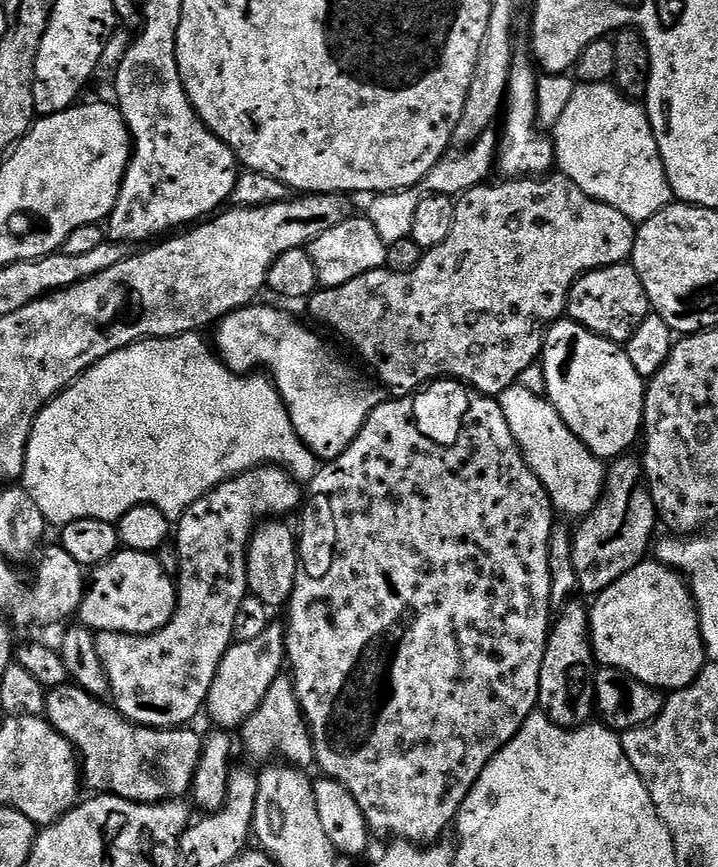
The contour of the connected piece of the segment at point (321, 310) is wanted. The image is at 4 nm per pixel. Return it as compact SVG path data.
M544 174L539 178L504 178L499 182L501 184L496 185L485 182L460 193L455 201L454 226L450 226L446 242L427 249L421 255L418 266L414 266L414 270L390 272L387 267L376 268L373 272L367 272L358 278L350 278L350 282L337 288L320 288L313 292L307 301L309 314L318 323L333 328L380 375L385 389L393 388L396 391L393 393L396 394L411 394L429 382L451 378L467 384L469 388L485 396L500 397L506 389L517 383L519 376L528 366L541 359L544 351L544 334L548 331L550 322L555 322L565 315L568 292L572 289L573 282L585 272L593 272L595 268L608 268L612 264L623 264L631 257L637 225L612 206L588 197L566 175Z

